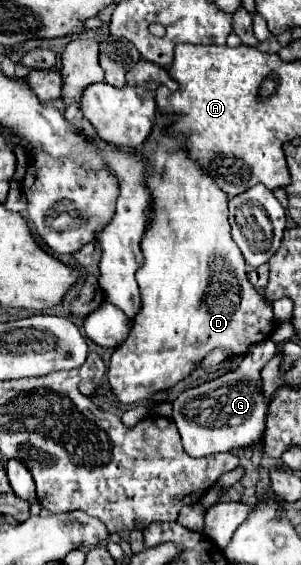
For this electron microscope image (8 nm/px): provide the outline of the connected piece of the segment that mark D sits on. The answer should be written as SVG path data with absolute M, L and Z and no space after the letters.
M154 132L152 136L158 140L158 148L154 154L146 154L144 158L148 158L154 168L152 178L148 178L154 216L152 228L148 228L142 242L144 264L136 272L142 306L132 318L130 336L114 350L108 368L108 382L123 405L148 400L156 392L170 390L190 376L210 350L222 348L232 354L246 354L252 344L266 340L274 330L272 306L264 302L248 282L244 256L232 240L226 206L228 196L220 192L212 178L200 174L200 166L186 158L184 142L180 142L180 138L168 138L164 132Z

